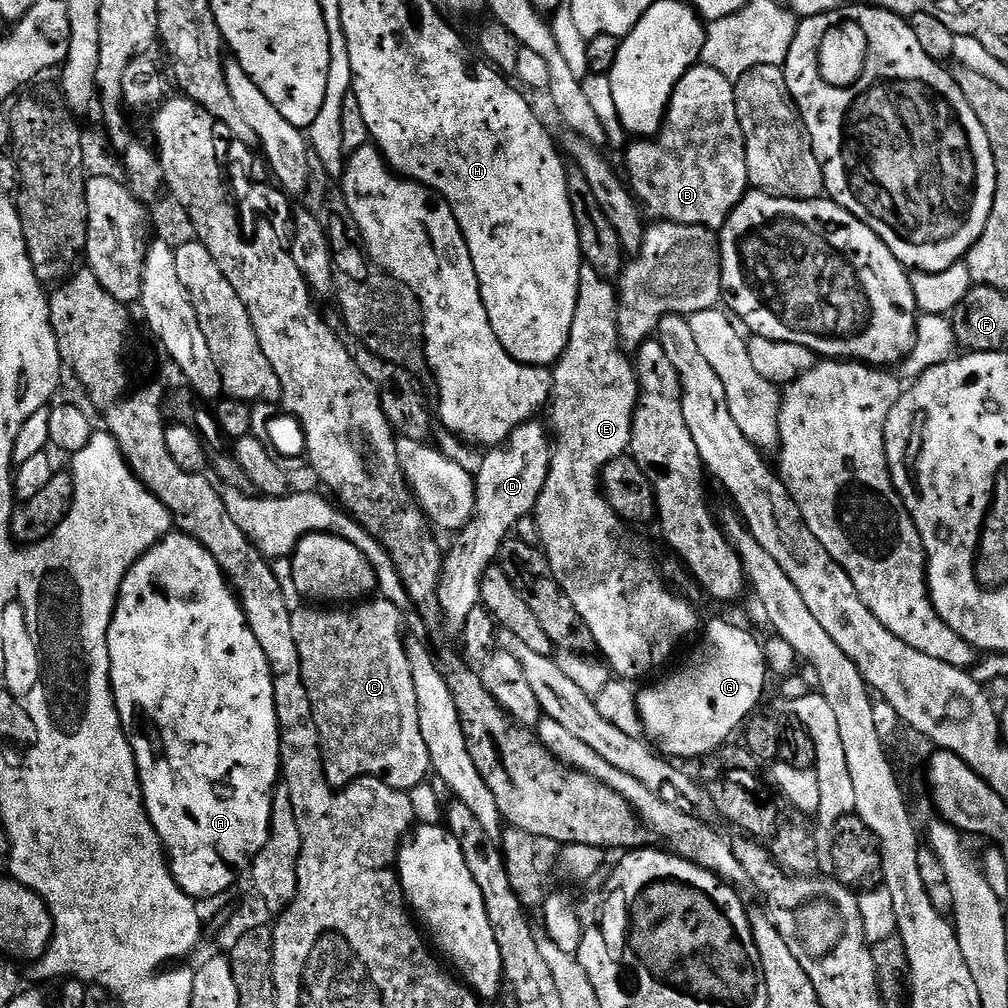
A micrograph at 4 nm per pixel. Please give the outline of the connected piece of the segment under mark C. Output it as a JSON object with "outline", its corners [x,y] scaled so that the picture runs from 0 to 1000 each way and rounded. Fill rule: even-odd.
{"outline":[[[373,593],[370,599],[365,598],[357,597],[352,601],[302,601],[306,603],[295,602],[291,606],[292,637],[296,641],[300,673],[304,681],[304,688],[308,688],[308,700],[312,704],[312,716],[315,720],[317,740],[321,743],[321,767],[326,780],[331,784],[340,784],[344,778],[359,774],[363,770],[370,770],[383,776],[383,780],[391,780],[396,786],[408,787],[410,782],[414,782],[426,773],[429,766],[429,753],[427,744],[423,744],[423,736],[419,733],[419,720],[415,716],[415,685],[411,681],[411,669],[405,652],[403,630],[401,631],[403,611],[395,601],[391,601],[391,597],[386,595]]]}

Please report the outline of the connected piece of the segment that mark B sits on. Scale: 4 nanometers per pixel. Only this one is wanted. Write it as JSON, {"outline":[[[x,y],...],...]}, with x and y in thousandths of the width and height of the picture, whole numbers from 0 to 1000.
{"outline":[[[691,63],[673,81],[653,134],[624,142],[622,153],[626,189],[644,215],[664,222],[717,226],[726,206],[744,187],[727,80]]]}

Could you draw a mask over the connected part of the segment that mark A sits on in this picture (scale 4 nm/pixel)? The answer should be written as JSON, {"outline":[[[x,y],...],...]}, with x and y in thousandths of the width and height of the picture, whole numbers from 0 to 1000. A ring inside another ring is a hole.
{"outline":[[[182,530],[164,532],[159,539],[143,549],[125,569],[107,626],[107,644],[113,696],[135,753],[139,783],[143,785],[143,799],[153,823],[163,837],[171,870],[177,875],[179,882],[195,895],[201,895],[205,889],[218,889],[225,881],[233,879],[234,868],[241,861],[243,864],[247,860],[248,851],[254,849],[260,839],[264,839],[270,807],[270,788],[280,770],[278,721],[272,700],[270,666],[264,649],[260,641],[256,641],[256,633],[246,624],[244,609],[214,555],[196,537]]]}

